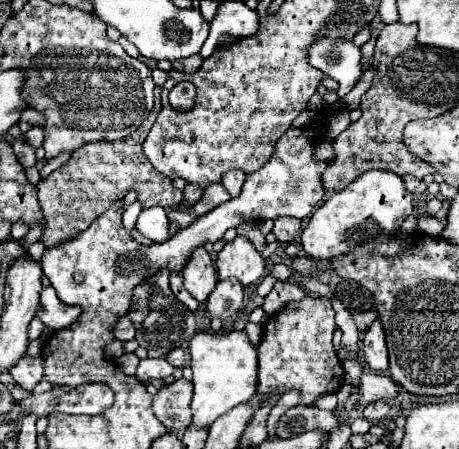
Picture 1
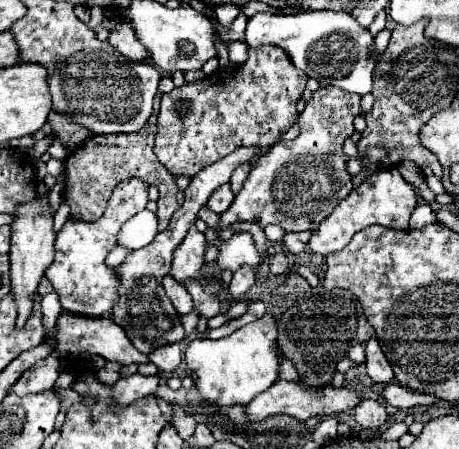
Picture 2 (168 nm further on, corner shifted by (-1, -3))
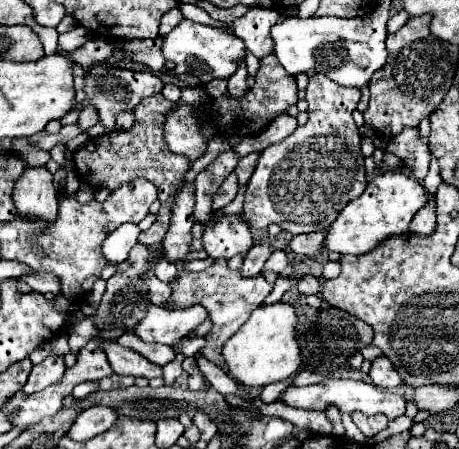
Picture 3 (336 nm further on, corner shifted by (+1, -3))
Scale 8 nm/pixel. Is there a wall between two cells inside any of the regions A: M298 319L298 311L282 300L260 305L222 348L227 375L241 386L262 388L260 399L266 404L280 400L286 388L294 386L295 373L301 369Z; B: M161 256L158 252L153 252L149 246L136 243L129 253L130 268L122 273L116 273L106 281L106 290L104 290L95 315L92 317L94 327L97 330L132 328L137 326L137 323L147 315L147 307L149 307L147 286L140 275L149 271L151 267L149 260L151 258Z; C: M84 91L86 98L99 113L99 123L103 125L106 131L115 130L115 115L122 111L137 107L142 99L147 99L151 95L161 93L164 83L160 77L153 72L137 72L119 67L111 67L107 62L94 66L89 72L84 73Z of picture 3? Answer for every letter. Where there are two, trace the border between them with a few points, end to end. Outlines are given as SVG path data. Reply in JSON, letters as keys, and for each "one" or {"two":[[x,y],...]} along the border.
{"A":{"two":[[294,375],[291,374],[284,379],[270,382],[262,388]]},"B":"one","C":"one"}

